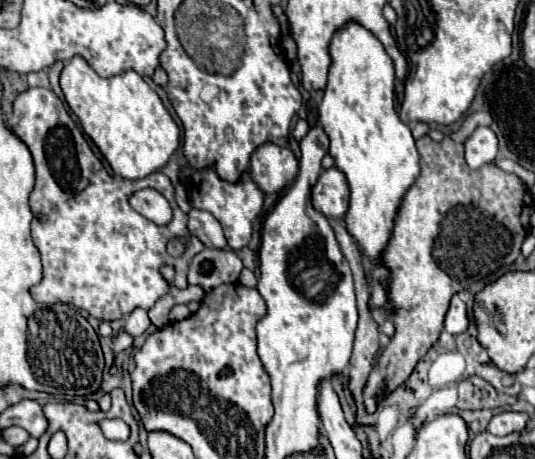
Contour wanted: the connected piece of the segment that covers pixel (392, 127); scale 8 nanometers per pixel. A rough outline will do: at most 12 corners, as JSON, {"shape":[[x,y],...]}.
{"shape":[[349,20],[329,46],[319,120],[351,188],[345,224],[371,262],[419,174],[393,104],[395,64]]}

